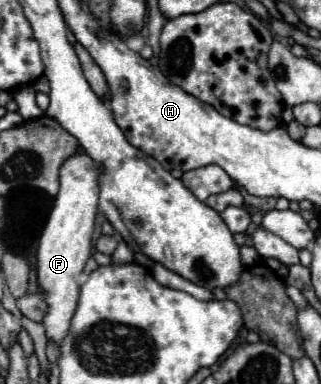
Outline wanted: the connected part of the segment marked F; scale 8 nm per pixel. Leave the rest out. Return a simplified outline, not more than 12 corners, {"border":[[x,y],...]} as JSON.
{"border":[[79,147],[59,169],[59,193],[37,249],[61,343],[91,257],[99,175]]}

